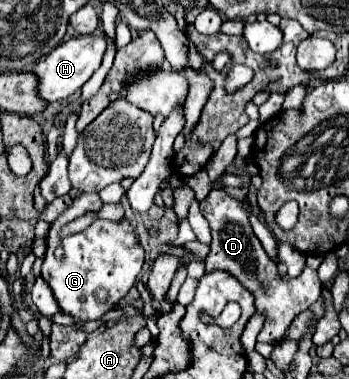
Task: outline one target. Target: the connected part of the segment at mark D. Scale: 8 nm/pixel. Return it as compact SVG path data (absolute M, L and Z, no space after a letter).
M221 186L213 188L211 194L201 202L201 212L205 214L207 222L211 224L211 258L205 260L205 270L223 270L231 272L251 294L255 296L255 310L265 314L265 324L257 336L259 342L279 342L293 318L301 312L305 312L317 298L321 290L319 276L315 270L305 268L301 276L289 278L289 276L279 276L277 266L269 256L265 254L261 242L251 230L249 216L245 212L245 200L237 200L229 196Z

